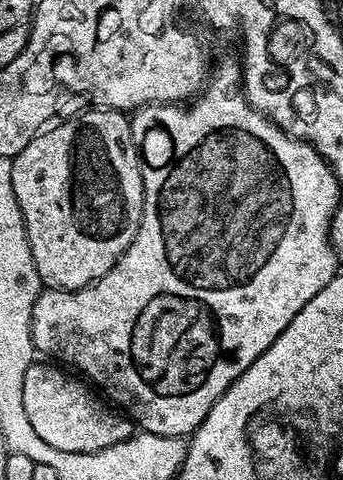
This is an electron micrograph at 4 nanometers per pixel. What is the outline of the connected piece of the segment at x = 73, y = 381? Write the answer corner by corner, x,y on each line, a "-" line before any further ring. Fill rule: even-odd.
33,363
25,371
21,399
25,403
25,415
29,415
29,423
33,423
33,431
37,431
49,447
70,453
92,453
131,437
132,422
112,408
86,380
54,364
39,364

